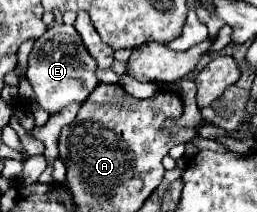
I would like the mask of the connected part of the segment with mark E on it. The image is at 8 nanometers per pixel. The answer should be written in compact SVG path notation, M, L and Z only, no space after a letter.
M52 25L40 39L36 39L26 77L34 89L36 103L48 113L56 113L70 103L84 103L98 85L96 61L90 57L72 25Z

